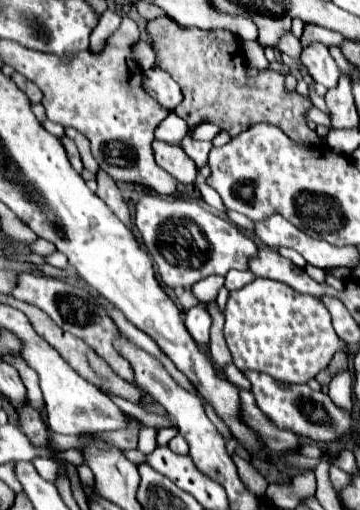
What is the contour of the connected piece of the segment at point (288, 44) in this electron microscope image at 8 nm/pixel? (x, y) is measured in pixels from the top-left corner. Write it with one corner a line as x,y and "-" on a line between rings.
286,33
286,35
282,35
282,39
278,41
278,45
276,45
278,49
282,49
282,53
286,53
286,55
290,55
292,59
300,59
300,53
302,53
302,45
300,45
300,41
298,41
298,37
294,37
292,33

